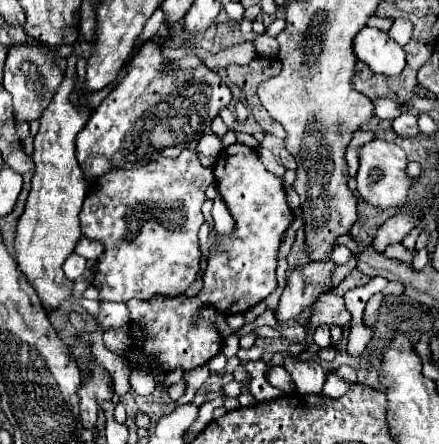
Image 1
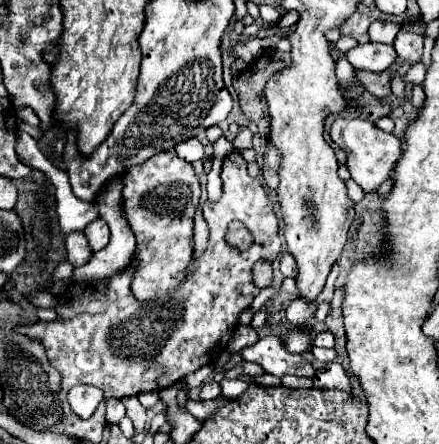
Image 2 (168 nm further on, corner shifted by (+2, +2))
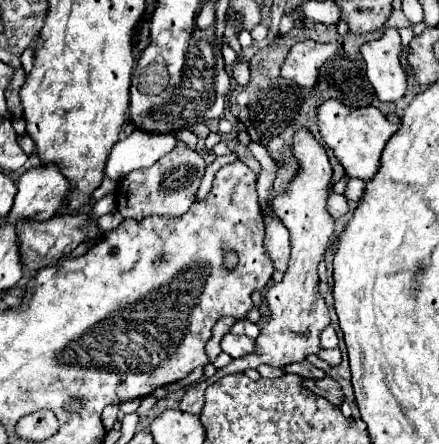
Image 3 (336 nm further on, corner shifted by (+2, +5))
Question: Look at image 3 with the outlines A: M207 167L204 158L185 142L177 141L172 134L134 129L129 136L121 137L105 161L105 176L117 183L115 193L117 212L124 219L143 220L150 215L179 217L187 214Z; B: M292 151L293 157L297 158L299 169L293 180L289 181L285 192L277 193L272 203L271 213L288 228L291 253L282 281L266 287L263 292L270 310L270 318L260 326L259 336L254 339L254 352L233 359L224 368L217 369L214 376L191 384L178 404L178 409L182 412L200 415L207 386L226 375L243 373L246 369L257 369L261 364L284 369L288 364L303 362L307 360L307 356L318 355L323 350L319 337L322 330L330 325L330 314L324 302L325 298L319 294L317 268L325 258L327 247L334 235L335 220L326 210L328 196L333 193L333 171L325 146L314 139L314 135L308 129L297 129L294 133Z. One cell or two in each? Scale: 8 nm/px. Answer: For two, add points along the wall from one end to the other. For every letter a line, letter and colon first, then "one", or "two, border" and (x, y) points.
A: two, border (177, 141), (169, 151), (151, 166), (133, 169), (117, 183)
B: one

